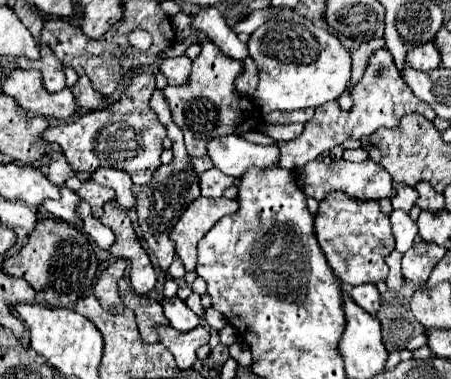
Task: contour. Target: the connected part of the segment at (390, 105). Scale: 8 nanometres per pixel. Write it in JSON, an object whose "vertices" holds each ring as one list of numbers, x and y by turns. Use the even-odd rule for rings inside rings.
{"vertices":[[377,50,369,66,365,70,363,80,353,88,353,106,351,110,341,110,337,102,327,102,315,110,315,116,305,122,305,130,301,136,291,140,291,142,279,142,281,146,281,162,279,166,287,170,301,168,303,164,317,160,317,156,329,152,331,148,343,144,347,138,361,140,365,136,371,136,379,128,397,128,401,116,407,112,417,112,425,116,427,120,435,120,435,112,427,102,421,102,415,98,411,88,401,80,399,70,393,64,393,58,387,50]]}

